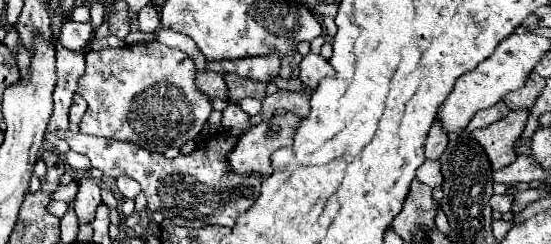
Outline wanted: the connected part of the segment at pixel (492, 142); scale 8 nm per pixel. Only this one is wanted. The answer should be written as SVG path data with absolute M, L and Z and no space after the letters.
M510 111L508 117L504 117L500 123L492 123L484 129L474 129L470 137L484 149L488 155L488 161L494 169L508 167L514 163L514 141L522 135L526 127L528 111Z

